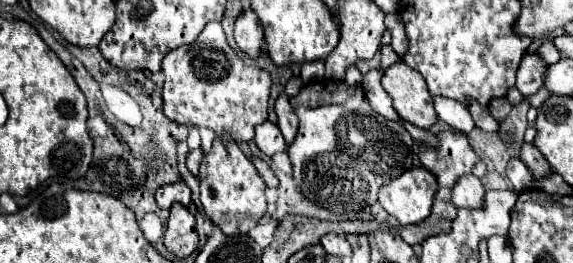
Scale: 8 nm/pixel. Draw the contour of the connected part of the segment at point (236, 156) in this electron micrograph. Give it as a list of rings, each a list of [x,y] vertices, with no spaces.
[[[215,137],[211,151],[205,153],[201,161],[199,181],[201,181],[203,209],[207,217],[225,235],[249,233],[267,211],[263,177],[257,173],[255,165],[245,157],[245,153],[237,147],[237,143],[227,137]]]

